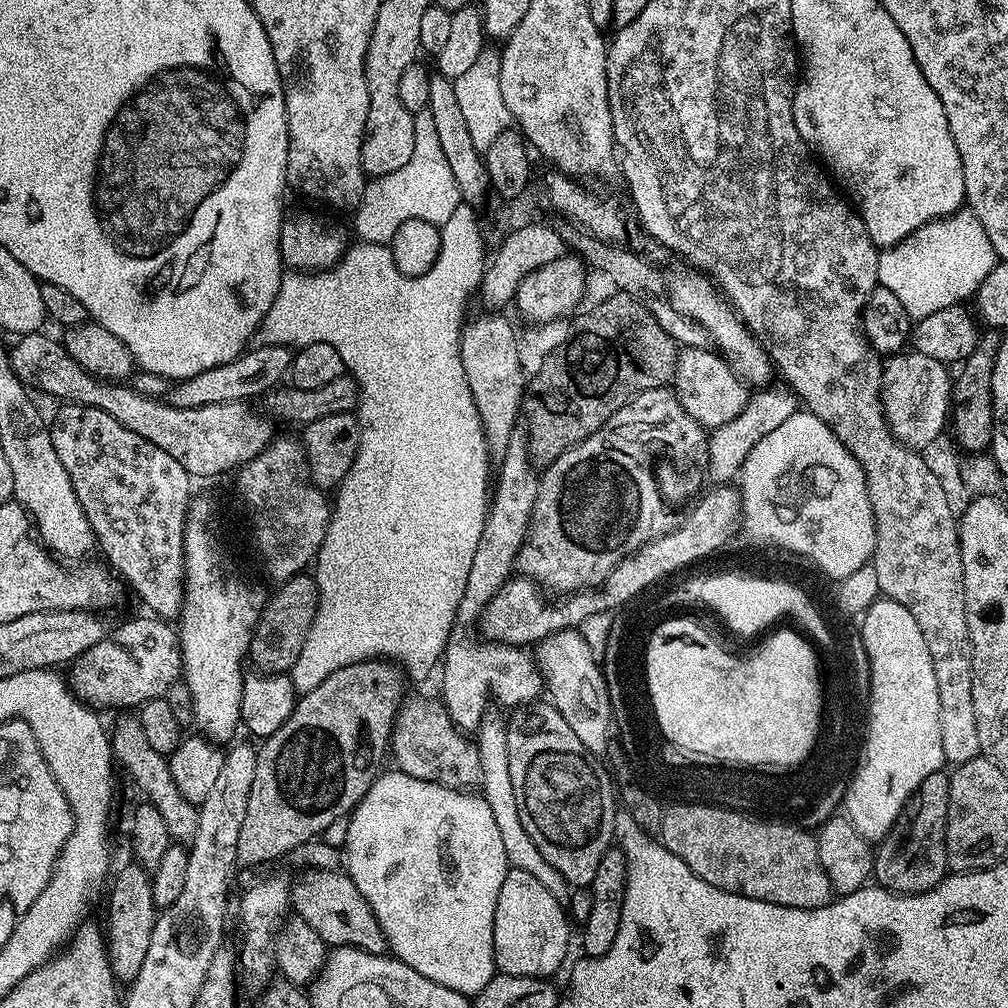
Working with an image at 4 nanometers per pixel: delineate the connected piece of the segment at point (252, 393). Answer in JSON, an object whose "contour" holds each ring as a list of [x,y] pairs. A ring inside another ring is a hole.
{"contour":[[[261,346],[257,349],[249,347],[241,352],[237,360],[226,362],[222,366],[214,366],[210,370],[202,370],[202,374],[194,374],[185,380],[171,385],[170,402],[179,408],[194,406],[214,406],[218,402],[252,402],[252,399],[263,397],[281,383],[280,380],[289,375],[293,349],[286,346]]]}

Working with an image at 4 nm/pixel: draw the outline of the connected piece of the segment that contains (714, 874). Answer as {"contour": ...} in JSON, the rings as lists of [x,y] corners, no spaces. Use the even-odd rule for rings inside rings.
{"contour":[[[711,802],[694,804],[672,804],[663,809],[660,817],[658,839],[702,882],[718,886],[730,894],[742,894],[746,898],[758,898],[758,902],[774,902],[778,906],[791,908],[821,908],[834,899],[832,883],[822,870],[822,858],[818,858],[815,835],[803,826],[792,822],[775,824],[772,820],[755,820],[755,815],[733,810],[731,807],[717,806]]]}

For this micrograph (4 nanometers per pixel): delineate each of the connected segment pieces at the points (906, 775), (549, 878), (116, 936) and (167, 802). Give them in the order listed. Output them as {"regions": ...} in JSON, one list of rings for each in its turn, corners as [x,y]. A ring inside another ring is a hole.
{"regions":[[[[877,598],[862,613],[858,631],[868,655],[869,674],[872,678],[871,700],[868,704],[872,717],[872,740],[868,740],[864,772],[856,776],[856,784],[848,784],[848,793],[842,805],[848,821],[870,842],[883,840],[884,835],[894,826],[898,814],[906,802],[918,790],[922,778],[941,771],[946,761],[942,754],[942,729],[938,726],[938,681],[934,679],[934,662],[930,662],[930,650],[914,614],[898,602]]],[[[485,715],[479,728],[474,732],[474,743],[478,750],[480,763],[479,791],[482,793],[486,806],[490,806],[490,814],[494,814],[494,822],[498,826],[498,835],[502,838],[502,847],[506,850],[506,858],[512,868],[526,870],[526,874],[534,874],[550,894],[562,906],[567,905],[570,885],[538,854],[538,846],[530,842],[530,834],[526,834],[522,822],[518,818],[518,798],[514,798],[514,786],[510,783],[510,754],[508,753],[508,724],[500,716]]],[[[129,862],[129,864],[117,874],[116,881],[114,880],[115,876],[106,892],[106,900],[108,896],[108,928],[106,924],[108,961],[112,964],[112,973],[115,974],[117,981],[119,981],[121,985],[128,986],[131,985],[134,978],[138,978],[138,969],[141,968],[142,962],[146,958],[146,949],[150,947],[150,934],[154,934],[158,909],[154,902],[152,878],[149,869],[142,867],[142,865],[138,863]]],[[[120,714],[116,720],[116,725],[111,725],[110,739],[112,742],[112,754],[117,765],[124,767],[124,772],[136,783],[136,788],[141,792],[143,799],[162,814],[166,821],[166,830],[172,835],[173,841],[185,846],[191,845],[193,839],[198,834],[198,818],[200,809],[192,804],[174,786],[174,778],[170,774],[168,757],[158,754],[154,746],[146,739],[146,733],[142,731],[142,722],[139,715]]]]}

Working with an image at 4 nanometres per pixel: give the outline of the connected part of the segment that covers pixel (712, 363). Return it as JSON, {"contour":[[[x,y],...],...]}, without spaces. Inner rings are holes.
{"contour":[[[711,347],[707,348],[684,348],[676,357],[676,373],[674,375],[674,391],[682,410],[694,418],[705,430],[720,428],[726,422],[738,418],[746,406],[750,395],[749,385],[737,376],[736,372],[724,359],[723,355],[717,354]]]}

